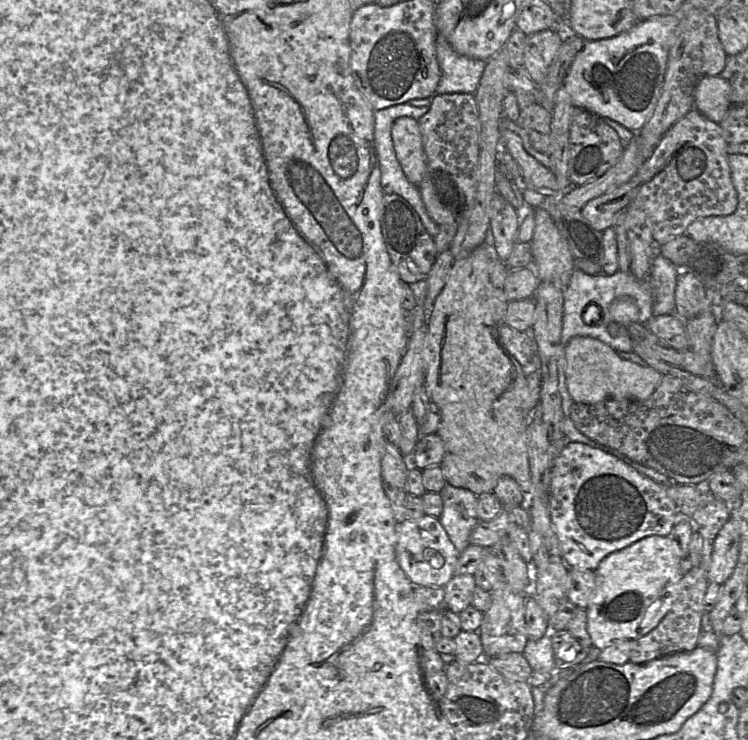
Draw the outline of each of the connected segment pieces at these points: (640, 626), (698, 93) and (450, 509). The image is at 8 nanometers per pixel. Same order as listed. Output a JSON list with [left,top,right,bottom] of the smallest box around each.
[[587,535,683,649],[694,76,732,123],[438,484,480,553]]

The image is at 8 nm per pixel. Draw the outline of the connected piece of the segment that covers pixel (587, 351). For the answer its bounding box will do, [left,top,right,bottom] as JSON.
[566,336,662,404]

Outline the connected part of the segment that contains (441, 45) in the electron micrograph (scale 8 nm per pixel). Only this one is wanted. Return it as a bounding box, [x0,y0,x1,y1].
[435,33,486,94]

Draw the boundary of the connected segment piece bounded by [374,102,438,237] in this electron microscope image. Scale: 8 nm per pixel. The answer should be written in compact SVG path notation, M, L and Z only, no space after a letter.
M408 102L393 105L387 108L374 111L374 141L375 150L378 158L380 172L381 172L381 187L384 193L395 193L406 199L415 209L419 215L423 225L428 233L434 237L438 232L438 225L428 215L425 205L423 203L418 186L412 184L405 176L402 167L396 157L396 153L392 141L392 125L393 122L401 116L409 116L416 120L421 118L429 110L428 106L415 107Z

